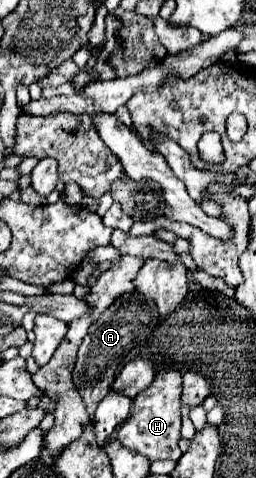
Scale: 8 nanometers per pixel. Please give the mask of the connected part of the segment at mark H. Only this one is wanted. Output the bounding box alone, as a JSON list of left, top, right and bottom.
[117,369,183,461]

